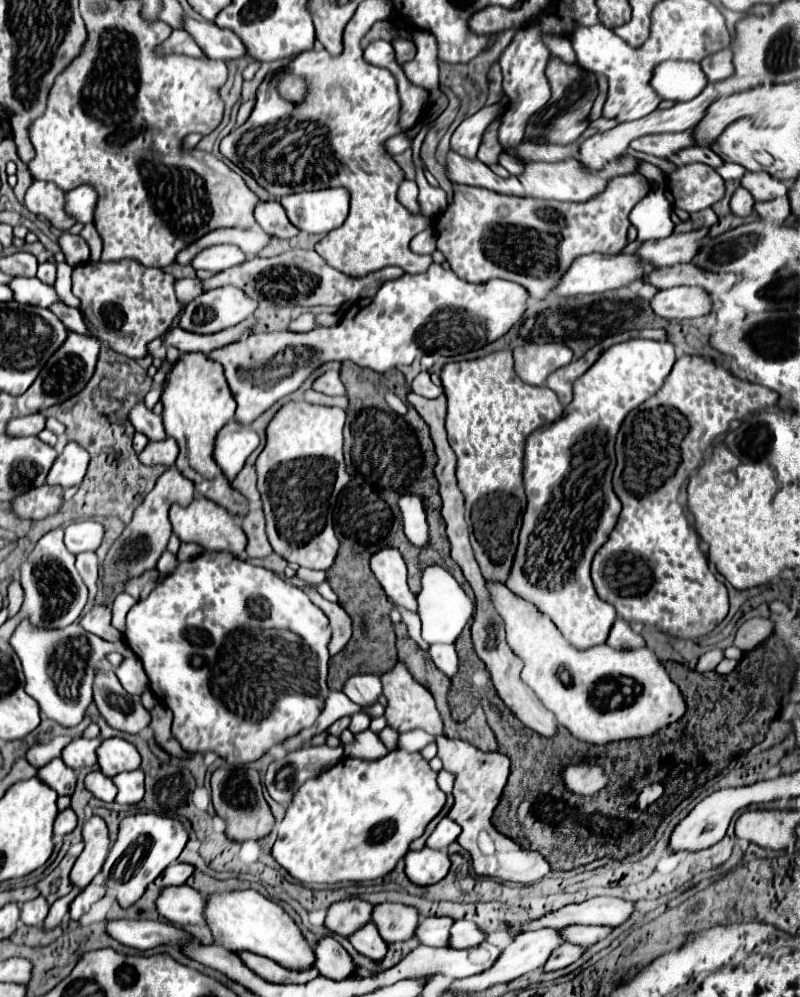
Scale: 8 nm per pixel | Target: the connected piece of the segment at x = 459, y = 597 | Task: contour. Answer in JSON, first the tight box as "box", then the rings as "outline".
{"box":[417,565,473,645],"outline":[[[437,565],[427,567],[423,571],[423,589],[417,595],[417,603],[419,603],[419,619],[423,623],[421,635],[427,645],[453,643],[473,613],[473,603],[461,589],[461,585],[453,579],[453,575],[449,571],[445,571],[443,567],[437,567]]]}

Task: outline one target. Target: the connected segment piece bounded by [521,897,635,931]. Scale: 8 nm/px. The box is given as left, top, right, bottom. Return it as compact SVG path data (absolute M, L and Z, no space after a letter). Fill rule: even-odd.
M593 897L579 905L567 905L555 913L541 917L535 923L529 923L521 931L535 931L543 927L569 927L569 925L623 925L635 911L633 901L617 899L617 897Z

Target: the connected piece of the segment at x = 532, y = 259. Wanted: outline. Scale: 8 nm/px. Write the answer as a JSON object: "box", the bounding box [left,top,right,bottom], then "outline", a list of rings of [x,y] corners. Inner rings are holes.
{"box":[437,173,651,299],"outline":[[[631,173],[609,179],[605,191],[587,202],[561,202],[561,207],[539,207],[543,199],[509,197],[481,187],[455,185],[453,205],[439,215],[437,249],[445,253],[451,269],[465,281],[487,283],[489,279],[499,277],[523,285],[535,299],[545,299],[575,257],[587,253],[619,253],[627,245],[627,229],[631,223],[617,223],[615,219],[609,219],[609,215],[619,215],[619,211],[623,211],[623,203],[627,203],[627,211],[631,211],[633,205],[649,193],[649,189],[651,185],[643,175]]]}

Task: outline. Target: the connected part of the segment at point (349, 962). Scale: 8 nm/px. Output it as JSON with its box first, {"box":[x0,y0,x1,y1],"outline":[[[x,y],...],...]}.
{"box":[313,935,355,981],"outline":[[[331,935],[317,939],[317,943],[313,945],[313,953],[315,953],[315,967],[323,977],[341,981],[347,979],[355,969],[351,955]]]}

